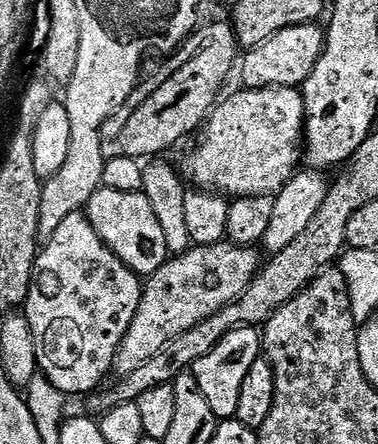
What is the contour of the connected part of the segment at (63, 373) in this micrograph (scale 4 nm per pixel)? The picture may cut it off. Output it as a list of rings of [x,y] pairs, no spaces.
[[[84,212],[67,215],[55,235],[40,246],[23,316],[35,339],[37,368],[58,391],[66,395],[88,395],[104,382],[101,380],[105,376],[110,376],[123,335],[127,335],[127,327],[131,327],[131,319],[135,319],[135,311],[139,311],[142,288],[142,278],[123,264],[103,243],[103,239],[99,239]]]

